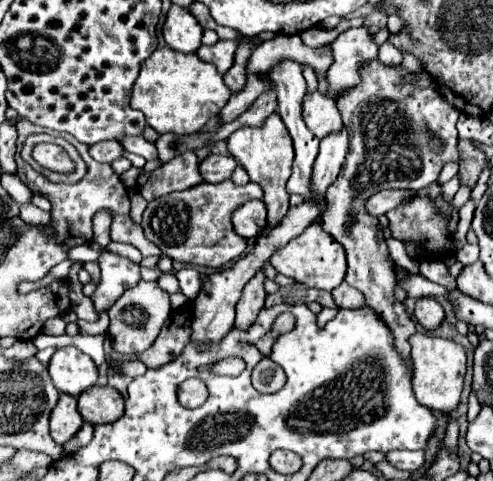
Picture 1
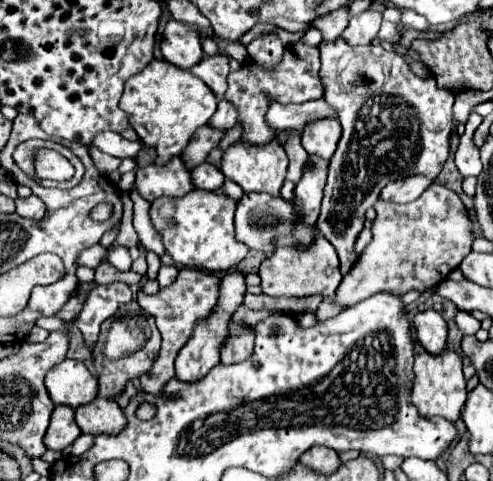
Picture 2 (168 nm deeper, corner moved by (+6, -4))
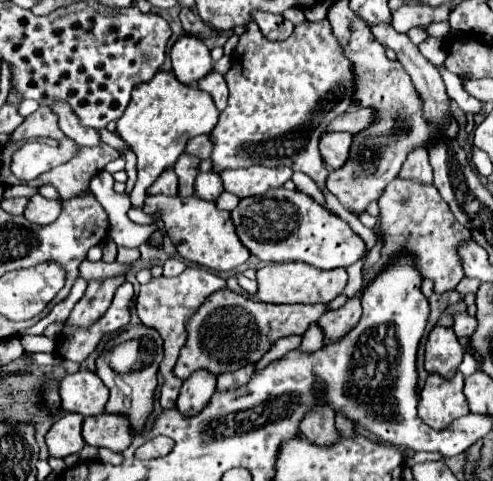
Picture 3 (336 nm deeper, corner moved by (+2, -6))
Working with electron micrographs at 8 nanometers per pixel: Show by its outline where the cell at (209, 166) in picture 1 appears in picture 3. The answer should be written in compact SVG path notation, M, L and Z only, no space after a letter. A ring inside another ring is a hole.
M206 172L206 174L198 174L196 182L194 182L194 194L204 198L204 200L216 200L222 194L222 180L216 172Z

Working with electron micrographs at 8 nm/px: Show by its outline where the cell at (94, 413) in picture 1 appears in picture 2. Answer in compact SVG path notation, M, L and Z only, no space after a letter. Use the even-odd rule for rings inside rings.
M98 396L98 400L92 400L76 410L76 424L80 426L82 434L116 436L122 432L122 428L126 428L126 416L114 400Z

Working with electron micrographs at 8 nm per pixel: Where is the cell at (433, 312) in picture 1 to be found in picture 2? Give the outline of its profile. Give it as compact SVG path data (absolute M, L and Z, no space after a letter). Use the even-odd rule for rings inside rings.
M424 310L416 314L414 330L416 330L418 342L426 348L426 352L438 356L446 350L448 328L446 328L446 320L436 310Z

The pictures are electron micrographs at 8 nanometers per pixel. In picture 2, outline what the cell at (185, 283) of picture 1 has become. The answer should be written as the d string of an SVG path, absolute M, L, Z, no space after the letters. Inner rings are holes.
M162 266L162 268L158 270L156 280L158 280L158 284L164 288L164 286L172 284L172 280L176 280L176 276L178 276L178 266Z

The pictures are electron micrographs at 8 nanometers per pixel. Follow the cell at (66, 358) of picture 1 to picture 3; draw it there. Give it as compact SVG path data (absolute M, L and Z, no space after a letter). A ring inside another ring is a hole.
M78 370L60 380L60 400L62 410L66 412L98 416L104 412L108 402L108 390L94 372Z

